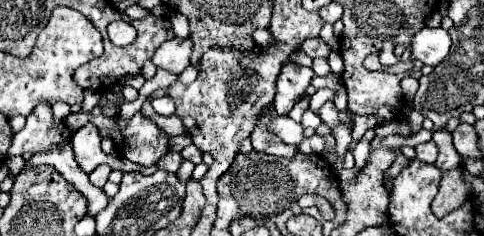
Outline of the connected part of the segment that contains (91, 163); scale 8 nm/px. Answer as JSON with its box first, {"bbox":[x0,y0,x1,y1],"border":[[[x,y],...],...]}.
{"bbox":[72,123,144,173],"border":[[[86,123],[78,131],[74,131],[74,135],[72,135],[72,149],[74,149],[74,155],[76,155],[78,165],[86,173],[92,173],[101,164],[110,165],[112,170],[125,172],[136,172],[144,168],[144,166],[132,163],[126,158],[123,159],[121,156],[117,156],[116,159],[116,155],[114,154],[107,155],[106,153],[102,153],[98,127],[92,125],[92,123]]]}

